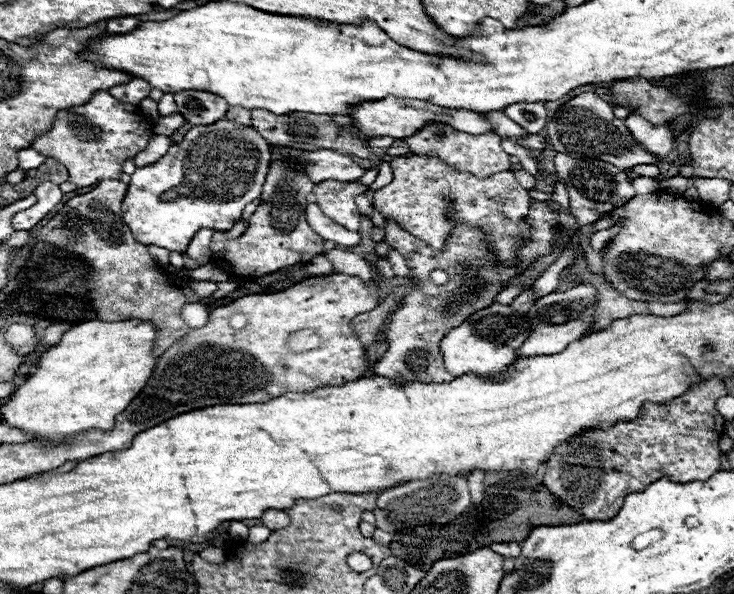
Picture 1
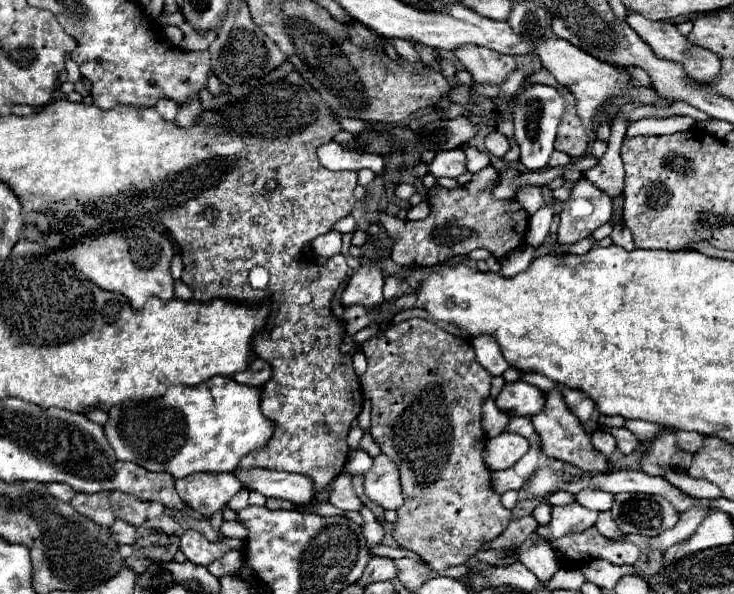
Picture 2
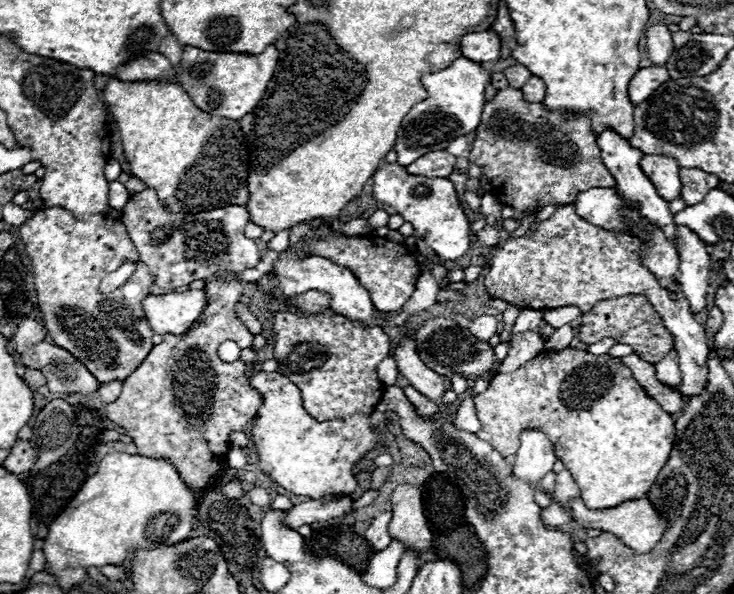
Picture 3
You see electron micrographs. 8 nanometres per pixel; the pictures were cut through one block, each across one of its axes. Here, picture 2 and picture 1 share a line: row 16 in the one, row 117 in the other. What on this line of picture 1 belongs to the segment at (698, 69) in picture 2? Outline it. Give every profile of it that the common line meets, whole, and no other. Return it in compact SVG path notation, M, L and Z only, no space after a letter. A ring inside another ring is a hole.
M632 112L626 118L626 124L628 124L632 136L636 136L636 140L644 148L648 148L654 156L664 158L664 156L668 156L672 152L674 142L676 142L676 132L672 130L670 124L654 126L642 114L636 114L636 112Z

